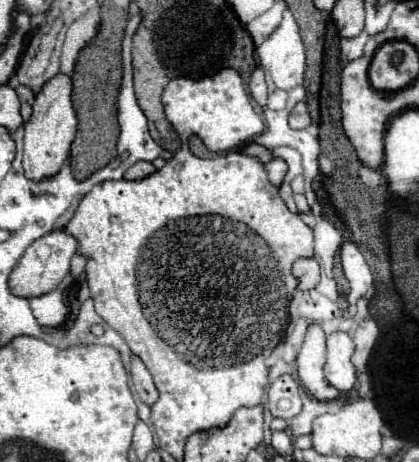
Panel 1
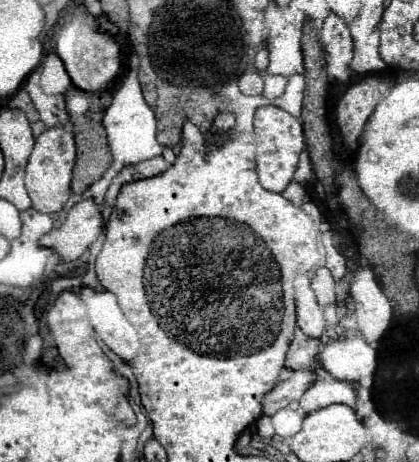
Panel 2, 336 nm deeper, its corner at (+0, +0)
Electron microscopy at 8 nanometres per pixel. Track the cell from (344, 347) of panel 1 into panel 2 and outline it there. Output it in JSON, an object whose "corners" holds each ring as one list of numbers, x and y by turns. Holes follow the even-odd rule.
{"corners":[[345,335,339,340,329,340,319,356,321,366,337,380,357,382,363,376,371,376,375,370,375,350,363,342,360,335]]}

